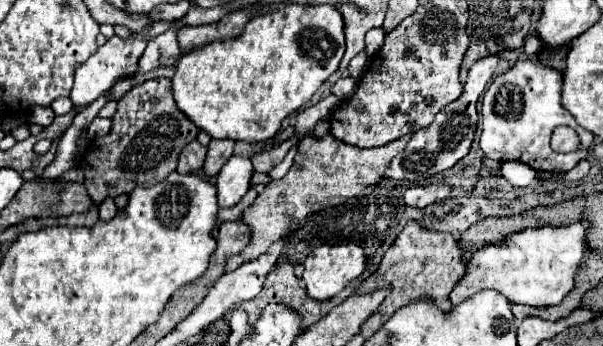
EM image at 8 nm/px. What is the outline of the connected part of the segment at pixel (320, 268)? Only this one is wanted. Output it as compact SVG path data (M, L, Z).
M338 244L338 246L320 246L304 262L304 284L306 292L314 300L330 300L354 278L366 270L366 254L358 244Z

